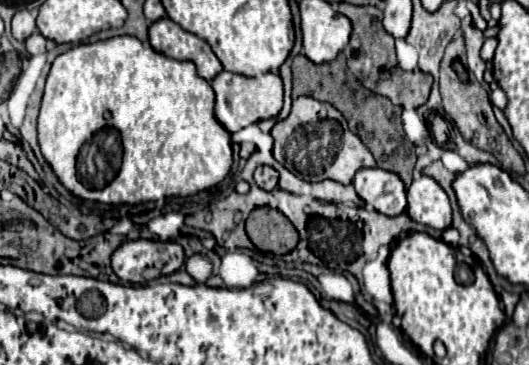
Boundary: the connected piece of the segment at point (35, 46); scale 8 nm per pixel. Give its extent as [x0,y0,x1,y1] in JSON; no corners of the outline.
[26,32,46,56]

